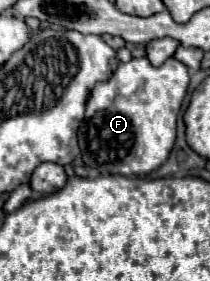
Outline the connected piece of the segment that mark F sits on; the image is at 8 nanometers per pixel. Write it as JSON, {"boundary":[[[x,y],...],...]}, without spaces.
{"boundary":[[[146,57],[132,59],[128,63],[120,63],[108,81],[98,83],[92,89],[92,95],[86,105],[86,117],[78,129],[78,143],[82,151],[82,159],[88,167],[98,169],[100,173],[114,175],[144,175],[158,169],[176,139],[176,115],[182,107],[186,89],[188,89],[188,67],[170,57],[160,67],[152,67]]]}

